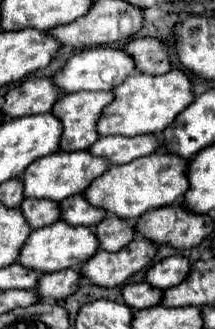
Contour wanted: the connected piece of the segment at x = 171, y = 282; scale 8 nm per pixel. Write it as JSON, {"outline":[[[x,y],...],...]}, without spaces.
{"outline":[[[171,256],[171,258],[165,258],[157,264],[153,264],[145,276],[145,280],[149,284],[153,284],[155,288],[161,288],[161,290],[167,290],[167,288],[173,288],[177,284],[181,284],[187,274],[189,274],[189,260],[185,256]]]}

